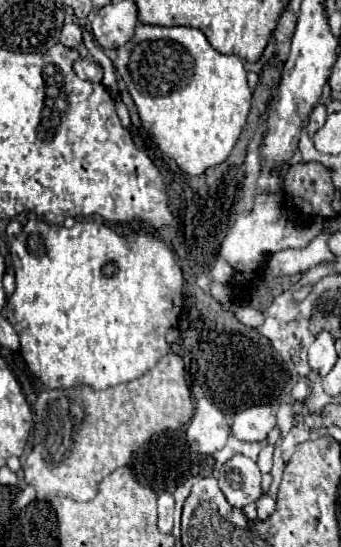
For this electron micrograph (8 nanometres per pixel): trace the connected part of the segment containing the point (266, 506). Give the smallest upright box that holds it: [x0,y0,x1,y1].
[255,494,275,520]

